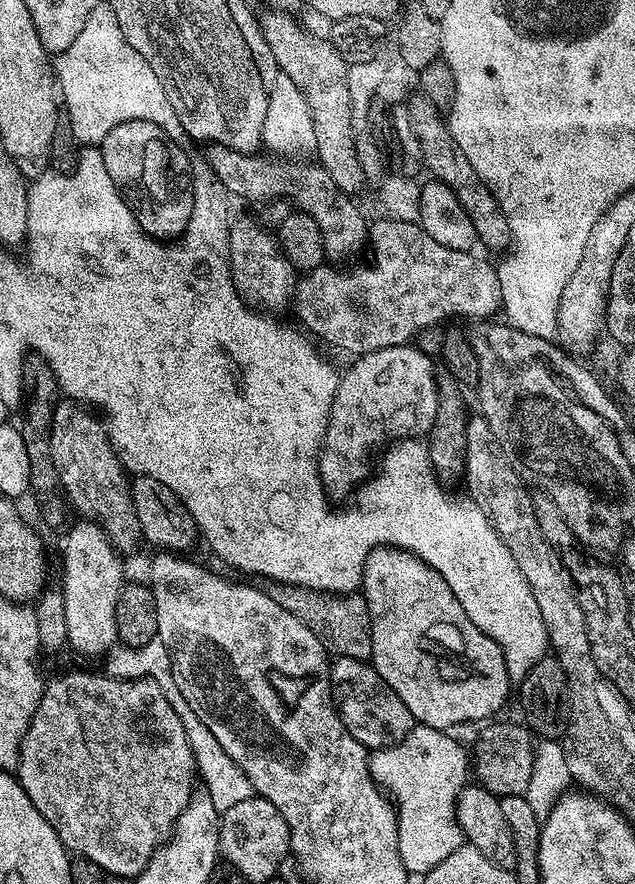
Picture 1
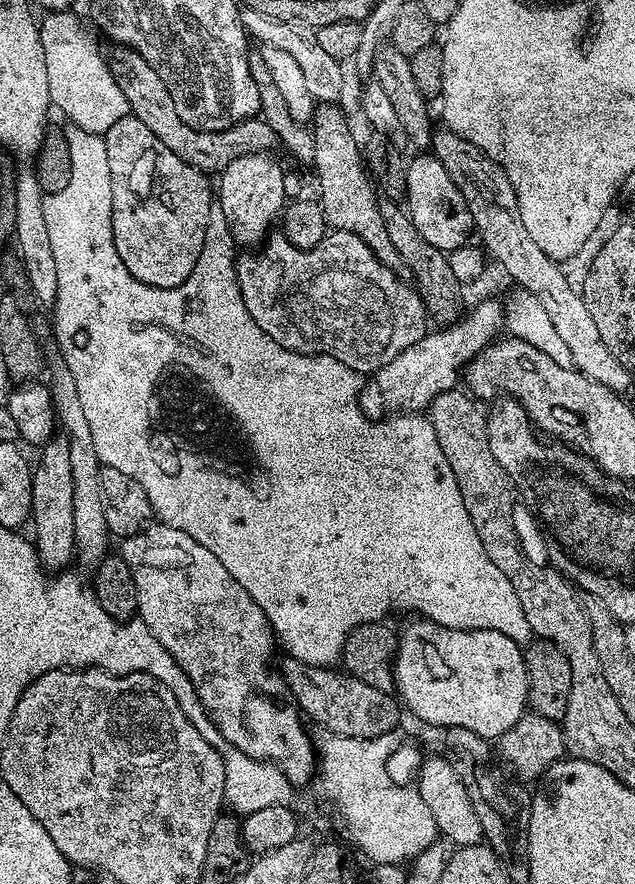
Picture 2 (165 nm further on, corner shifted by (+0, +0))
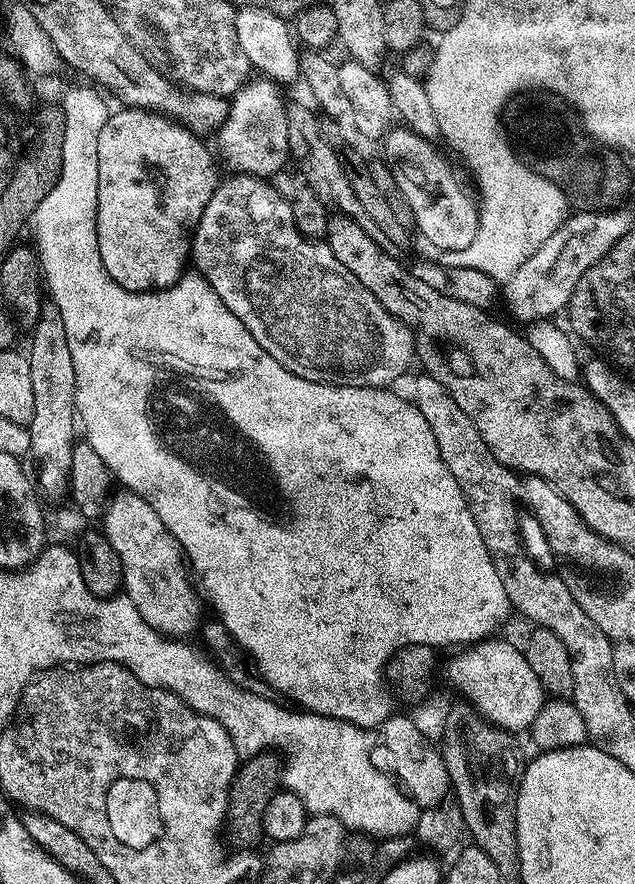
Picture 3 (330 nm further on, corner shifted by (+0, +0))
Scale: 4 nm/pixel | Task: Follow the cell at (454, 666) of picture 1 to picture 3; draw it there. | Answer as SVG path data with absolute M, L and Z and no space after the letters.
M489 638L465 647L461 656L452 660L448 676L452 684L461 692L473 707L479 709L492 724L497 724L506 732L520 734L520 731L531 729L534 718L544 708L546 693L542 682L530 670L523 651L515 648L508 640Z

